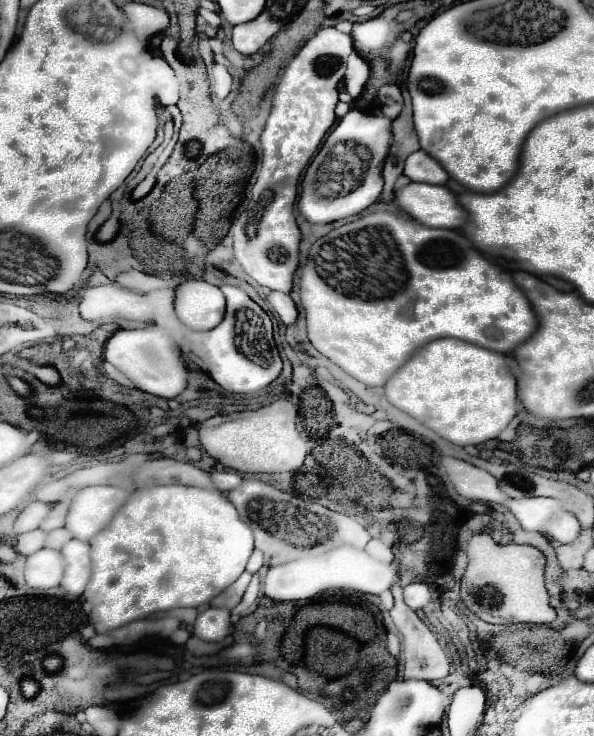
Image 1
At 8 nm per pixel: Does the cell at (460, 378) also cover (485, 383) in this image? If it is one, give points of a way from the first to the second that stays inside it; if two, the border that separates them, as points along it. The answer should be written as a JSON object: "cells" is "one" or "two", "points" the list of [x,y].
{"cells":"one","points":[[472,385]]}

